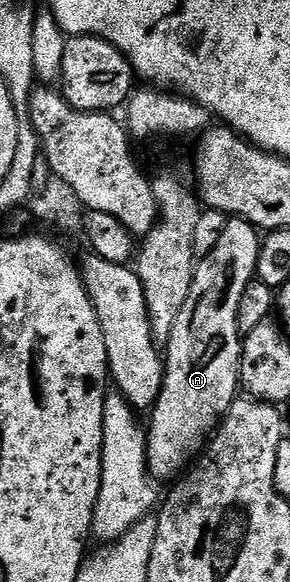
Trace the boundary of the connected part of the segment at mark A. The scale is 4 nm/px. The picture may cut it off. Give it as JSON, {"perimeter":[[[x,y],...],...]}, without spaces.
{"perimeter":[[[230,217],[222,237],[219,238],[218,246],[211,250],[211,254],[198,261],[194,267],[194,274],[191,286],[191,292],[188,294],[187,302],[183,304],[182,313],[179,314],[178,321],[175,322],[174,329],[171,332],[171,338],[165,345],[165,376],[164,385],[161,388],[160,398],[154,404],[150,415],[151,424],[147,426],[146,440],[148,442],[148,470],[150,477],[157,482],[160,480],[174,479],[180,475],[202,451],[212,432],[218,427],[224,415],[228,412],[230,406],[236,400],[240,389],[241,373],[241,346],[243,343],[243,334],[238,330],[238,310],[239,303],[242,302],[243,293],[250,282],[256,277],[259,252],[261,250],[261,234],[253,224],[237,217]]]}

